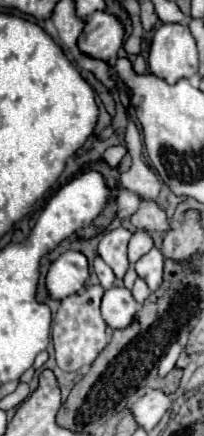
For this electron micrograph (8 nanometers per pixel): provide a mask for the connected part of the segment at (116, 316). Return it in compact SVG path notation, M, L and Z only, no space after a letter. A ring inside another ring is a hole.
M112 287L102 297L102 317L112 329L128 327L138 313L138 303L126 287Z

